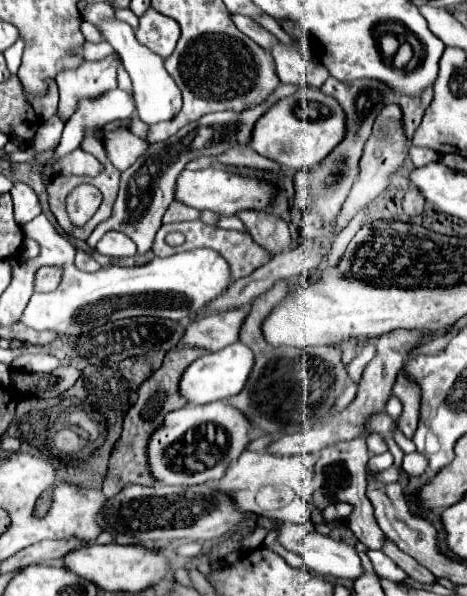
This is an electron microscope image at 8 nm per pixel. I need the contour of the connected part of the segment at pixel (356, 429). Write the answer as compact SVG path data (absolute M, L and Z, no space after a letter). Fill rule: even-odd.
M397 330L391 334L385 334L377 340L377 354L375 358L367 364L363 378L359 382L359 390L355 400L339 414L335 414L327 426L317 426L311 428L311 432L299 432L299 434L291 434L291 436L279 436L275 438L269 446L267 452L273 454L281 454L281 456L303 456L303 454L317 454L321 448L329 446L329 444L337 444L337 442L345 442L345 440L353 440L361 434L371 434L371 430L367 428L367 418L377 414L377 412L385 412L385 404L391 398L391 388L395 384L397 372L401 370L401 366L405 364L407 356L419 348L423 344L423 330Z

